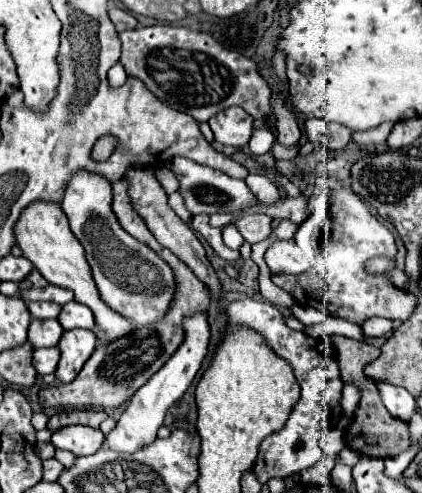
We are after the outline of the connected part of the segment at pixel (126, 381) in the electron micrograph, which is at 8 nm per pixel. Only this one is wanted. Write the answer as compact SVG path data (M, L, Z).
M124 179L114 183L114 213L120 221L120 225L124 227L124 231L128 231L132 237L136 237L138 241L146 243L152 251L156 251L174 271L176 277L176 291L170 303L168 313L164 315L164 319L144 325L144 327L136 327L130 335L118 337L116 341L110 341L106 345L96 347L96 351L92 353L92 357L86 361L84 369L78 373L78 377L72 383L58 383L52 387L44 387L40 389L38 397L40 397L40 405L42 409L52 407L52 409L66 409L66 407L74 407L74 409L106 409L106 407L120 407L122 403L130 401L132 395L152 377L152 373L156 373L164 361L168 361L168 357L172 357L172 353L176 351L176 345L180 345L180 339L184 335L182 331L182 317L186 313L196 313L196 311L208 311L208 303L210 303L210 291L206 289L206 285L188 269L188 265L184 265L172 251L168 251L166 247L162 247L154 235L150 233L150 229L146 227L144 219L134 211L130 197L128 197L128 185Z

